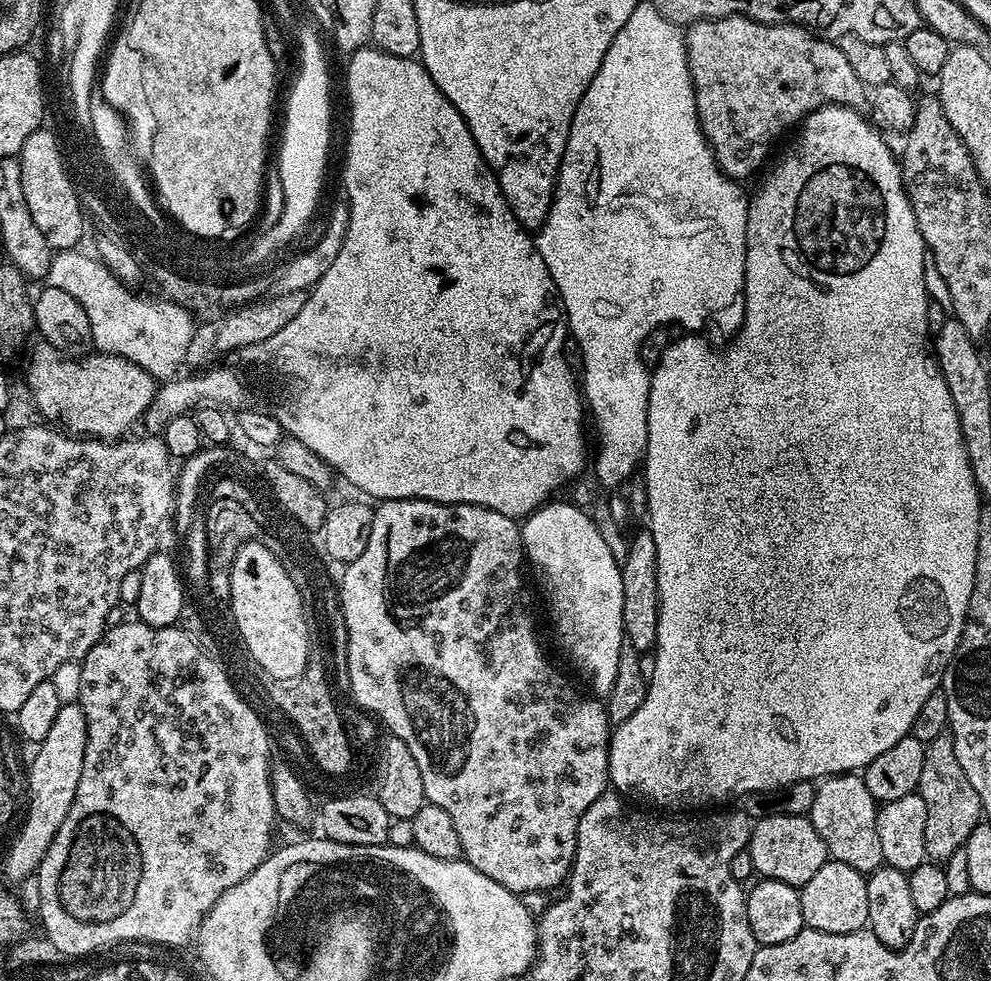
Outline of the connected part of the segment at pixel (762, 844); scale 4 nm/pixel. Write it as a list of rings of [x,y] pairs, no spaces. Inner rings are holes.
[[[768,816],[765,820],[755,821],[746,852],[752,855],[751,867],[761,877],[797,886],[810,882],[829,859],[818,830],[814,830],[807,816]]]

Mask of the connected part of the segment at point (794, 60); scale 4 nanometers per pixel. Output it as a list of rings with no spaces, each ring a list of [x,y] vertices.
[[[723,16],[717,20],[696,20],[693,24],[687,25],[684,49],[688,55],[688,69],[696,95],[696,113],[700,119],[700,129],[704,131],[704,136],[708,139],[708,145],[712,148],[717,166],[733,182],[744,182],[747,176],[754,175],[763,166],[772,143],[783,134],[784,128],[795,129],[815,108],[820,108],[824,104],[847,104],[849,108],[859,109],[860,103],[863,100],[865,103],[866,100],[866,85],[860,81],[858,74],[854,74],[850,62],[846,62],[846,54],[842,54],[839,43],[798,24],[763,24],[748,16]]]

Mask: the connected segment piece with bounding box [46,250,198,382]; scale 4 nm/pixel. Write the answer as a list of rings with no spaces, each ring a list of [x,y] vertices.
[[[60,250],[50,262],[46,277],[49,288],[66,290],[78,302],[82,302],[82,310],[86,310],[86,318],[90,318],[93,345],[105,356],[121,356],[150,373],[158,382],[168,381],[181,370],[186,360],[187,347],[191,336],[195,334],[197,321],[192,312],[179,303],[168,298],[163,300],[147,300],[144,296],[135,296],[133,289],[115,276],[103,261],[95,255],[87,256],[81,250]]]

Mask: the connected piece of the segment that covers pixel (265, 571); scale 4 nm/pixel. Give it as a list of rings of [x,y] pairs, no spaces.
[[[259,539],[243,544],[232,563],[232,577],[230,578],[230,607],[236,619],[236,631],[240,633],[253,661],[266,670],[270,678],[281,682],[286,678],[298,678],[302,670],[306,670],[309,645],[307,632],[307,618],[304,616],[303,599],[297,586],[290,580],[290,574],[283,569],[282,563],[270,552]]]

